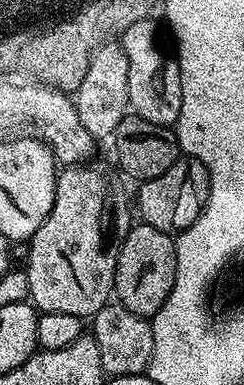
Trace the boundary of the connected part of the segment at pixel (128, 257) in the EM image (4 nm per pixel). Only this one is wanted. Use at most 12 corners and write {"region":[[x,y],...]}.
{"region":[[145,222],[118,252],[115,301],[151,319],[174,288],[176,238]]}

